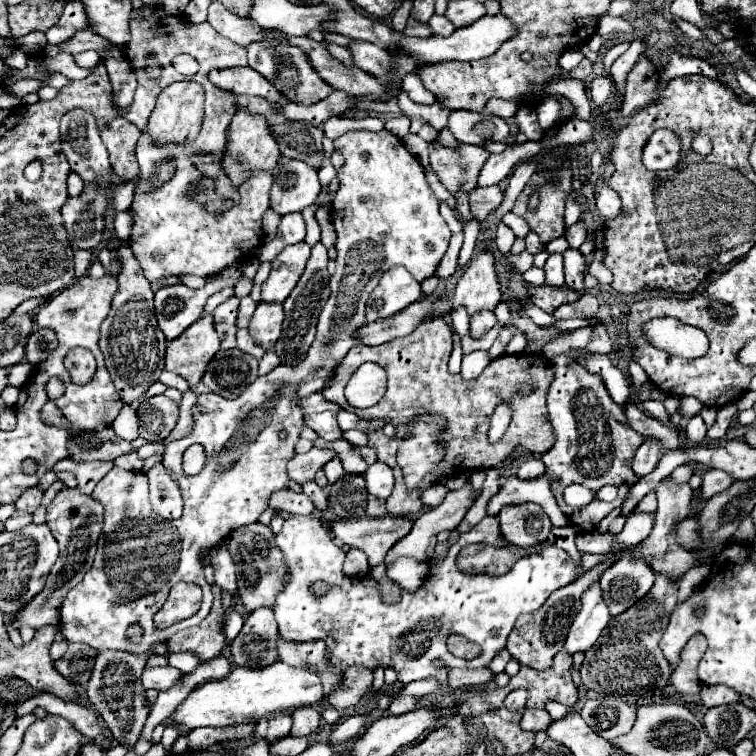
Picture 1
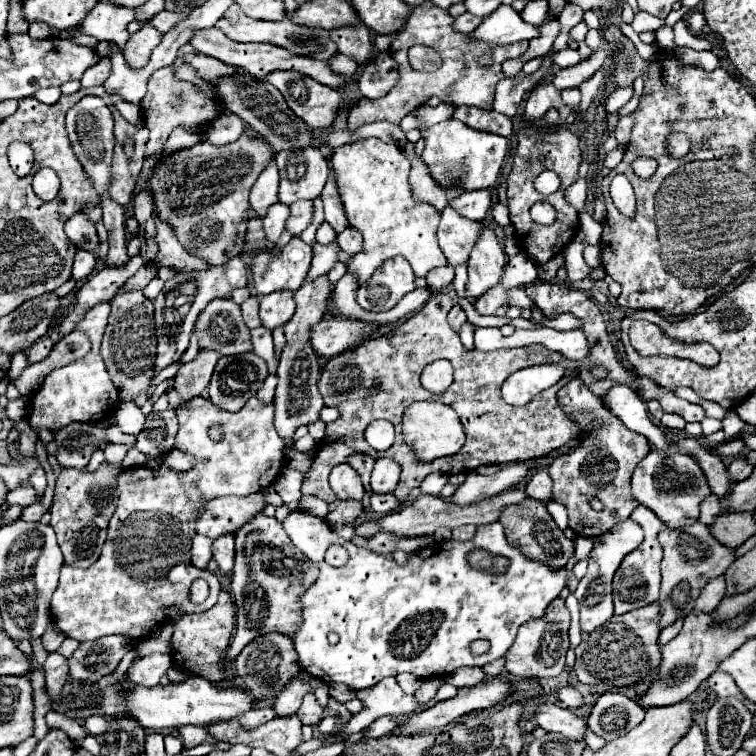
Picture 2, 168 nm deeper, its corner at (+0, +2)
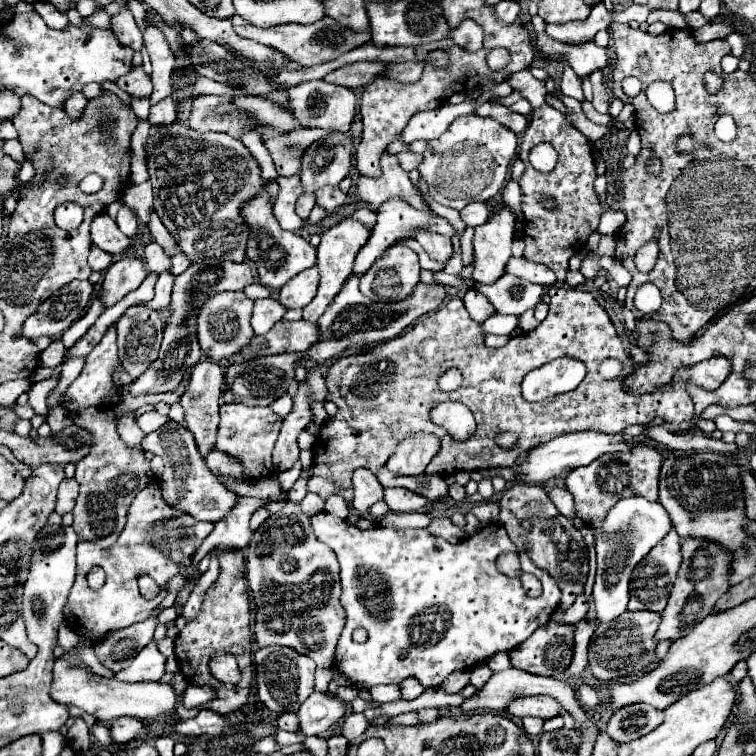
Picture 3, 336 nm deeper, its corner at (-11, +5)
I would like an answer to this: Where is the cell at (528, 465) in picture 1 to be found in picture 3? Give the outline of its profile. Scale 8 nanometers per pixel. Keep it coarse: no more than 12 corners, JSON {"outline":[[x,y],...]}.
{"outline":[[567,488],[549,490],[549,498],[565,518],[575,518]]}

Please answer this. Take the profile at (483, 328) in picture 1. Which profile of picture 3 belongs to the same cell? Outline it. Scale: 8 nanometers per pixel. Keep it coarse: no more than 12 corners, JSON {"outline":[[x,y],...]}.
{"outline":[[503,274],[481,284],[499,314],[523,314],[543,296],[543,286]]}

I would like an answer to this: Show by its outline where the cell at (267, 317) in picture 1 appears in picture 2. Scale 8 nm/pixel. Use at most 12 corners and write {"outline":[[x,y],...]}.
{"outline":[[292,291],[260,301],[262,327],[282,327],[294,313]]}

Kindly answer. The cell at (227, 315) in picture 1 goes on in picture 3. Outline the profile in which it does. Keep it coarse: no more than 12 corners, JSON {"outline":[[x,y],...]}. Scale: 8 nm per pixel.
{"outline":[[219,292],[197,314],[205,356],[239,354],[255,336],[253,300]]}

